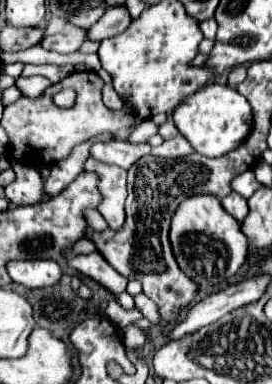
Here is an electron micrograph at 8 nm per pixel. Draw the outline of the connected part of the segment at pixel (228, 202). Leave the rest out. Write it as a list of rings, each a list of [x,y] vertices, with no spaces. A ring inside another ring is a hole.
[[[232,192],[226,198],[222,198],[222,206],[228,214],[232,214],[238,222],[242,222],[248,216],[248,200],[242,198],[240,194]]]

